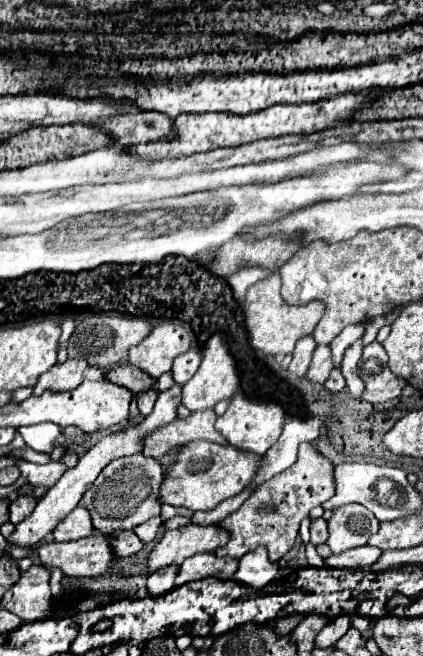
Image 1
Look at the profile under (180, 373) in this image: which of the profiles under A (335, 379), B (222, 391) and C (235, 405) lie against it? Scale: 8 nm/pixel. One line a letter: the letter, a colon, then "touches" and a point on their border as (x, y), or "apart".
A: apart
B: touches (192, 376)
C: apart

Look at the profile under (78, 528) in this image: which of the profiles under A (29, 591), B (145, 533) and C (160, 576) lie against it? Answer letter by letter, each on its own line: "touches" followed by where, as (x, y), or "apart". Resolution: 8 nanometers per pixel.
A: apart
B: apart
C: apart

